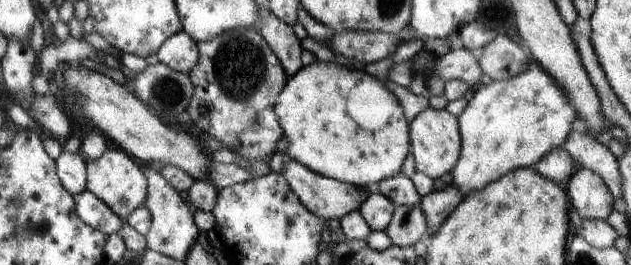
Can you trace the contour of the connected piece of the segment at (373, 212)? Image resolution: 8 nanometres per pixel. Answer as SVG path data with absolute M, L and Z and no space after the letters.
M372 191L363 201L359 212L372 232L384 232L391 224L396 208L390 199Z

